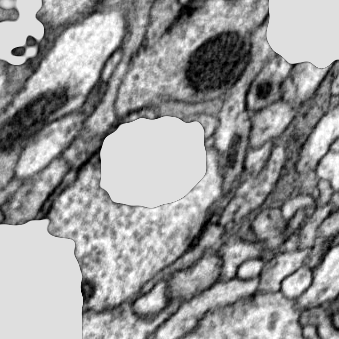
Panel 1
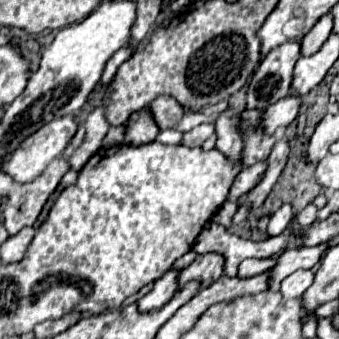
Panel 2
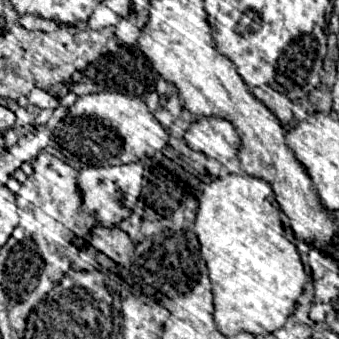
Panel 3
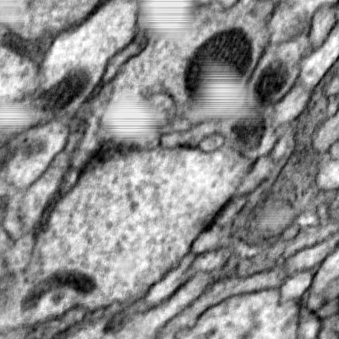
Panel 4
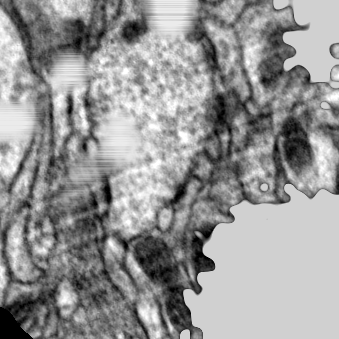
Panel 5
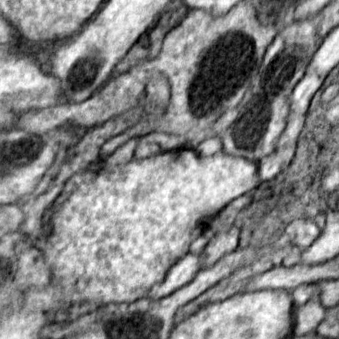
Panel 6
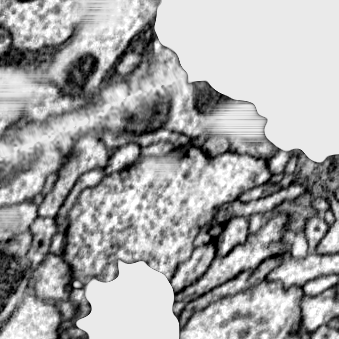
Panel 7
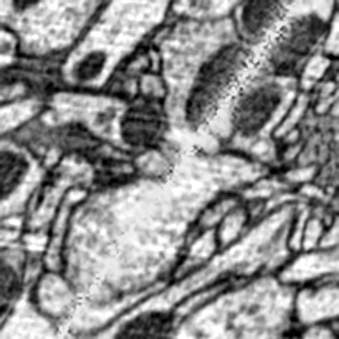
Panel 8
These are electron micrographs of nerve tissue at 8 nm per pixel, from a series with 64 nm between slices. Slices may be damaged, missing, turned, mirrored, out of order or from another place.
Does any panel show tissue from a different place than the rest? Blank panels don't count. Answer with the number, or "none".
3

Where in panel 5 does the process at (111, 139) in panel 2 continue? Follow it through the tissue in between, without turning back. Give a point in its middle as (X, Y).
(226, 192)

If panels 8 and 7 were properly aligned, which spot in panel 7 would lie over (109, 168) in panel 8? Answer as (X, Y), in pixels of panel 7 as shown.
(121, 157)

